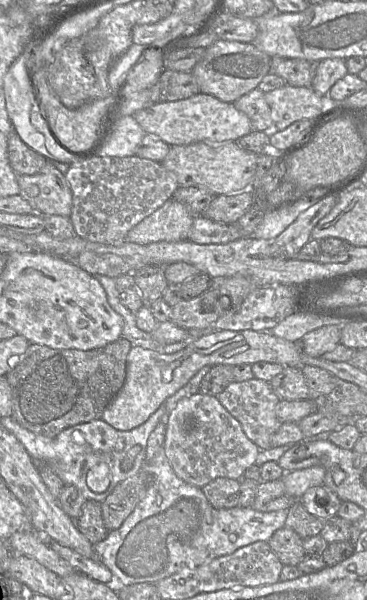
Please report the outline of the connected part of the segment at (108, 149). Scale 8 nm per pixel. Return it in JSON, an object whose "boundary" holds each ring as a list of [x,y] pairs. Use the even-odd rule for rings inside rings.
{"boundary":[[[134,116],[120,118],[110,131],[110,136],[99,152],[101,157],[129,157],[136,155],[137,147],[146,132]]]}

